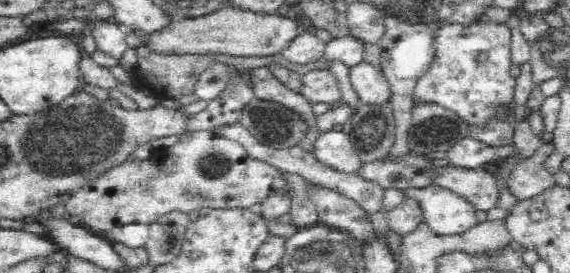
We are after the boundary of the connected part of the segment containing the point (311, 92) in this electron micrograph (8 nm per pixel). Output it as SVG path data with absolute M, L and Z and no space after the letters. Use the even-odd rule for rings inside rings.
M312 70L302 75L301 95L312 106L322 102L335 106L341 102L341 91L330 70Z

